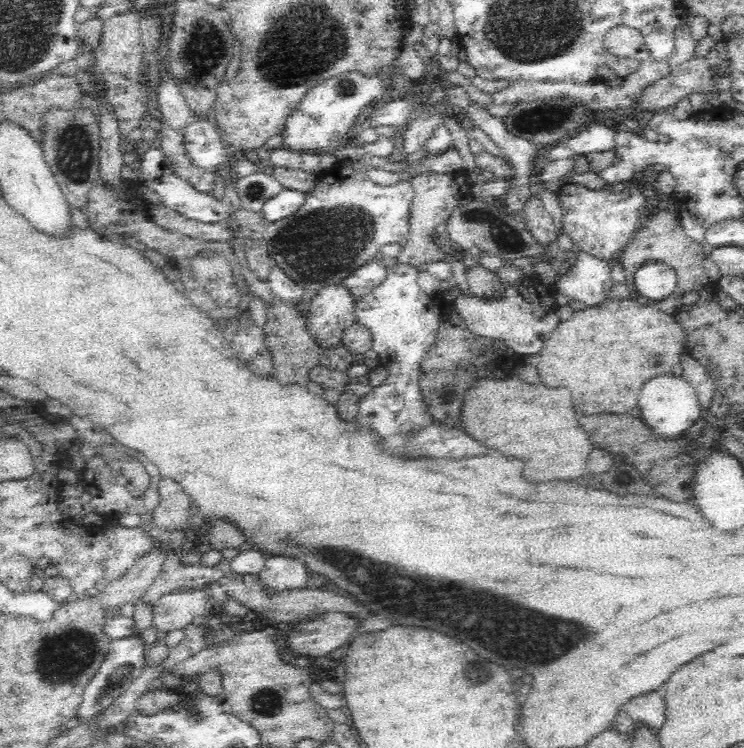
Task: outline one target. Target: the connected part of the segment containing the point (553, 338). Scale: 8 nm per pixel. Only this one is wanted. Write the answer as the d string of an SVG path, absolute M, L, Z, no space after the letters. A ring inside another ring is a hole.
M608 298L599 305L587 306L584 310L576 310L572 317L565 322L561 322L545 340L542 350L538 353L538 372L542 378L542 384L548 388L570 388L572 390L572 402L574 402L574 410L582 412L582 414L600 414L600 412L612 412L612 414L627 413L628 408L636 406L638 400L638 392L644 386L646 380L654 378L654 376L662 376L662 374L670 374L672 366L680 363L680 359L686 350L686 333L682 325L676 322L670 314L662 312L658 309L638 304L635 300L627 299L611 299Z

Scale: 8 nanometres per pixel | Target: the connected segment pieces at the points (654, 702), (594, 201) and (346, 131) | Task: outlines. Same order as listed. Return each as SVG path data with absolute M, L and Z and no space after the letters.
M658 692L636 696L623 706L620 717L624 722L648 725L652 730L658 730L666 720L664 700Z
M564 184L558 190L557 198L563 212L563 230L567 236L585 254L609 262L618 256L626 244L632 242L651 207L651 201L633 186L630 190L626 188L616 192L606 187L592 190L580 184Z
M356 71L343 72L324 79L322 84L307 90L296 111L288 118L283 134L282 148L302 152L314 152L316 149L330 147L332 138L342 135L344 143L354 135L358 122L363 120L366 112L376 105L390 89L386 76L364 76Z

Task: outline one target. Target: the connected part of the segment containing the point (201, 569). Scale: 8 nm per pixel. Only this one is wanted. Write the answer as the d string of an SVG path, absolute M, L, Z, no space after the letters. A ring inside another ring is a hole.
M167 543L164 544L164 551L166 560L163 562L163 568L160 569L159 575L147 594L142 597L142 600L151 602L153 606L156 606L160 596L169 594L178 588L188 588L188 585L202 586L214 580L218 582L218 578L224 576L218 568L210 568L210 566L182 566L177 550Z

